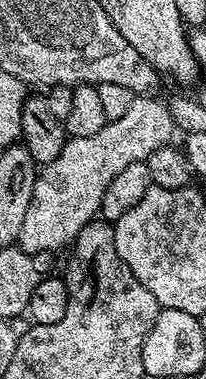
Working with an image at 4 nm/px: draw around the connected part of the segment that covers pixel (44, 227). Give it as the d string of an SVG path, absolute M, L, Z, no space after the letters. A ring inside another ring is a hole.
M133 98L126 117L109 119L106 126L90 137L69 138L62 153L39 168L34 197L30 197L30 209L26 209L26 221L22 221L18 240L21 249L42 255L53 253L59 247L67 248L80 230L99 216L106 185L110 185L126 165L145 162L154 149L173 142L172 114L167 102L156 98Z

